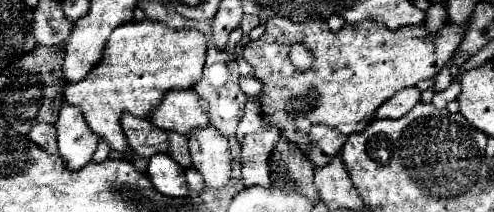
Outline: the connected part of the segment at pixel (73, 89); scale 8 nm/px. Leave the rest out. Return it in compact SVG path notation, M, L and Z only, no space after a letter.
M151 19L127 21L111 33L101 61L79 83L67 83L63 95L69 105L81 107L91 131L103 137L111 151L125 153L129 145L119 125L121 111L147 117L147 113L159 105L165 91L193 87L201 79L205 51L205 35L197 29L177 31Z

